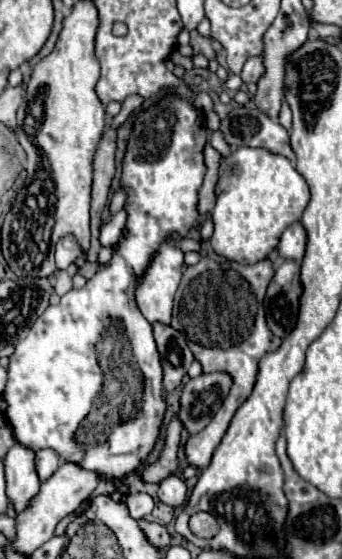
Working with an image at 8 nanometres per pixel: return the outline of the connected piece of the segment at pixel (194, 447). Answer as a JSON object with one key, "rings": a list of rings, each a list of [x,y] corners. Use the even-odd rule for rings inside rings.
{"rings":[[[202,257],[202,261],[194,267],[186,267],[182,281],[174,298],[172,311],[172,327],[186,331],[190,337],[190,349],[196,357],[196,361],[202,365],[204,373],[230,373],[234,385],[210,421],[206,429],[202,429],[198,435],[190,437],[184,445],[186,461],[190,467],[206,469],[210,465],[212,455],[216,447],[220,445],[230,419],[234,417],[236,409],[246,401],[246,397],[252,391],[252,385],[256,381],[258,361],[264,353],[274,351],[280,347],[280,339],[274,337],[264,321],[264,293],[274,275],[272,263],[268,259],[254,263],[254,265],[242,265],[236,261],[226,259],[210,259]]]}

